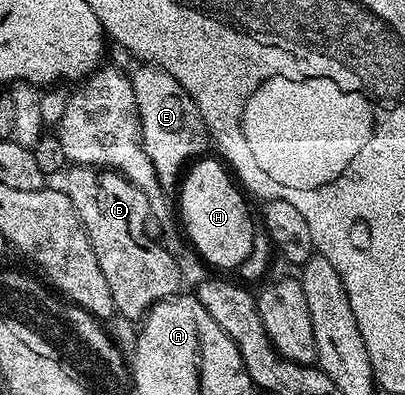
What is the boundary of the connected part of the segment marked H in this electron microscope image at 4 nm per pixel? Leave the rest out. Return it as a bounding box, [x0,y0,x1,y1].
[179,158,257,269]

